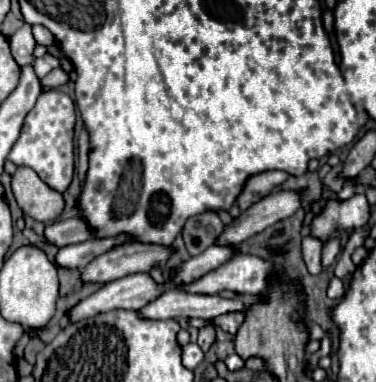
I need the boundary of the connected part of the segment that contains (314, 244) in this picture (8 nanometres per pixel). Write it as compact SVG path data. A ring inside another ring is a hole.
M315 236L303 238L303 260L311 274L319 274L323 270L321 250L323 250L323 242L319 238L315 238Z

